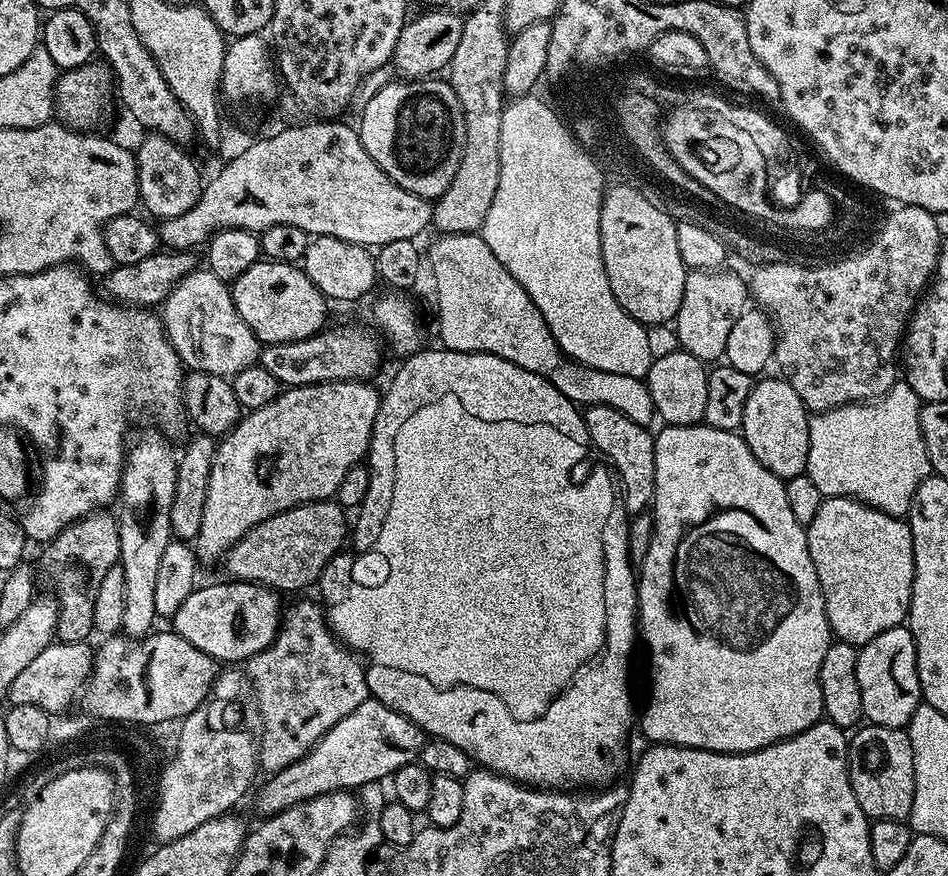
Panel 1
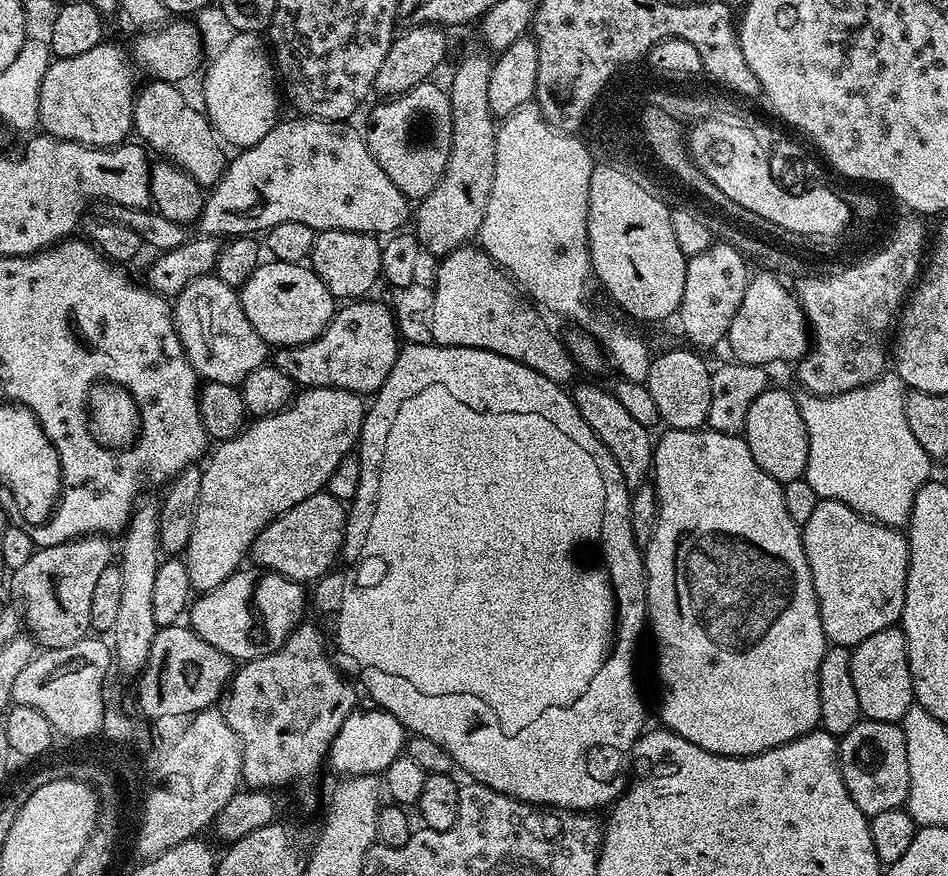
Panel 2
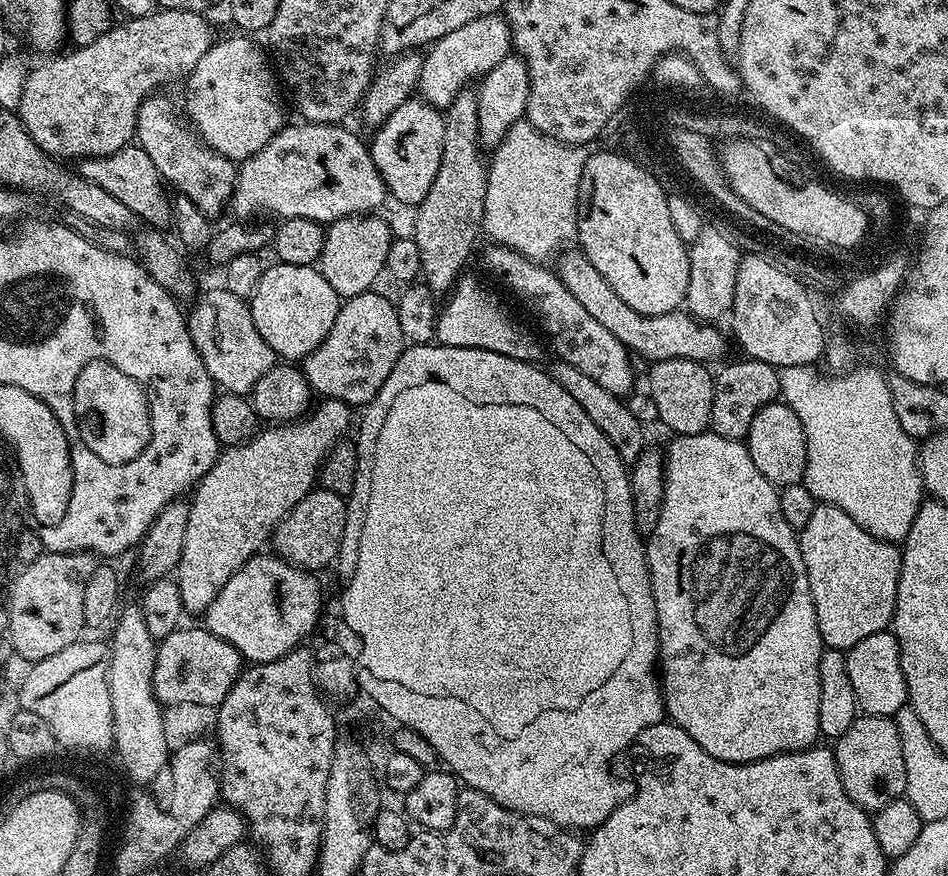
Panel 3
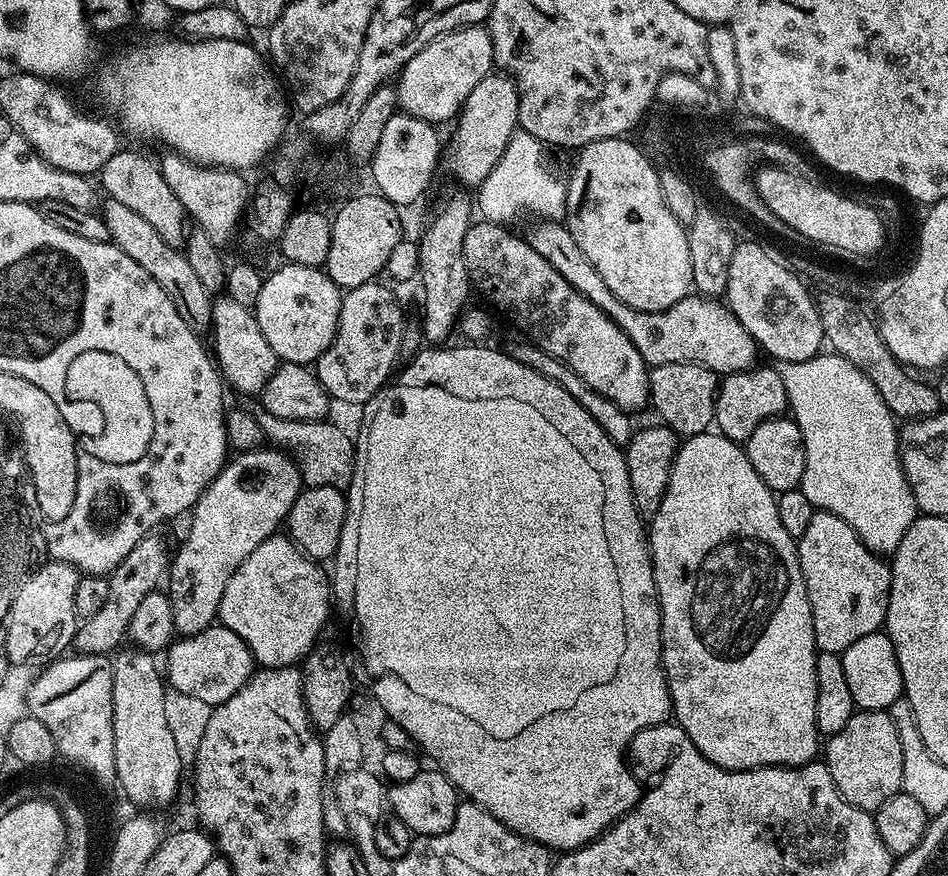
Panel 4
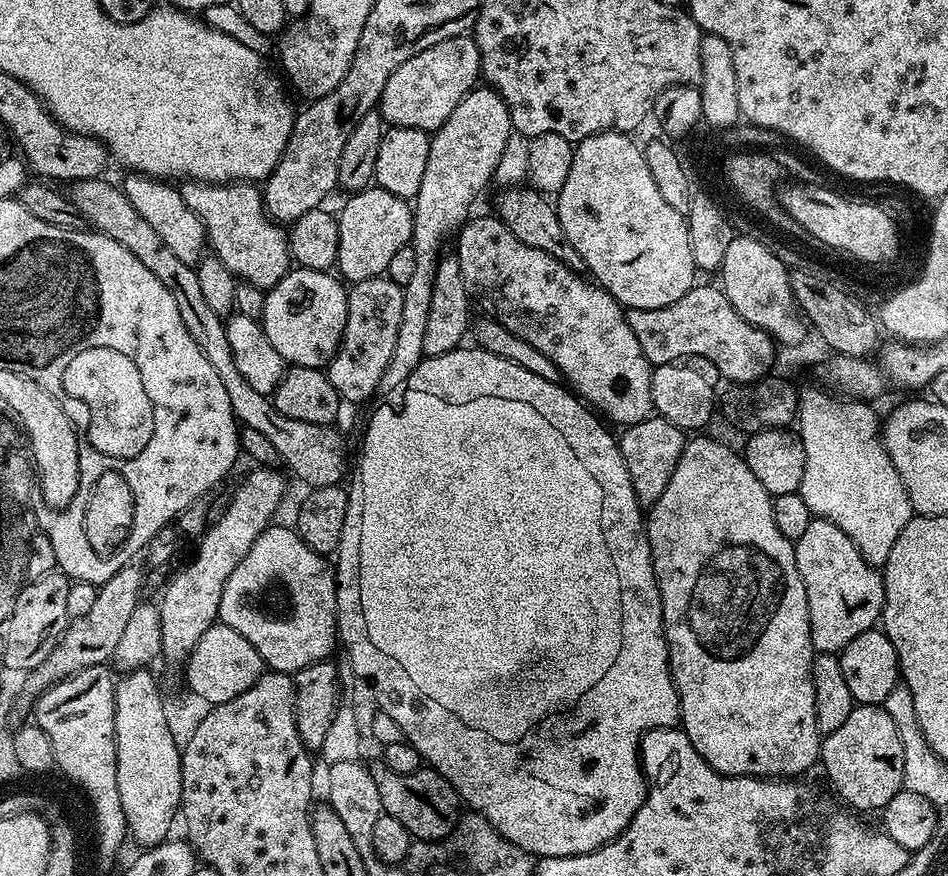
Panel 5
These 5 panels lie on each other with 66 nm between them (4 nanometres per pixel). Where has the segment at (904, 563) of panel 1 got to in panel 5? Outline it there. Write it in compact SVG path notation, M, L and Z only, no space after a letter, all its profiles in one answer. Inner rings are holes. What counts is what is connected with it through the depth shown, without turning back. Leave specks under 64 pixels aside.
M814 518L802 538L794 541L798 574L806 586L810 610L810 638L817 653L839 654L858 634L873 631L884 611L884 578L862 558L858 546L834 526Z

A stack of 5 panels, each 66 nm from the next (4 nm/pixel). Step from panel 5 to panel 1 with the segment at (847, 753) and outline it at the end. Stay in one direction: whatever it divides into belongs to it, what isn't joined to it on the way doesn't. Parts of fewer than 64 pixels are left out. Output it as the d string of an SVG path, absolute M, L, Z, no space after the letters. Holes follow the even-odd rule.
M865 723L851 733L848 742L848 773L858 806L873 820L907 821L914 806L914 754L903 728L883 728Z

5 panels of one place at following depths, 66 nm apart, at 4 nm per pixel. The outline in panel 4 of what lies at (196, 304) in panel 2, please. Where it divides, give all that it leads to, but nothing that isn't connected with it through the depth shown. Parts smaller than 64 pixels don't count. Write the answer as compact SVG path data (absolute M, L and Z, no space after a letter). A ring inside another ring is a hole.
M217 299L212 306L211 355L216 361L217 368L220 369L221 377L231 387L233 384L238 391L255 397L266 386L266 382L270 382L270 374L274 374L278 358L270 342L266 342L266 334L262 334L262 326L258 326L255 311L246 306L238 306L238 302L233 300L220 299Z

